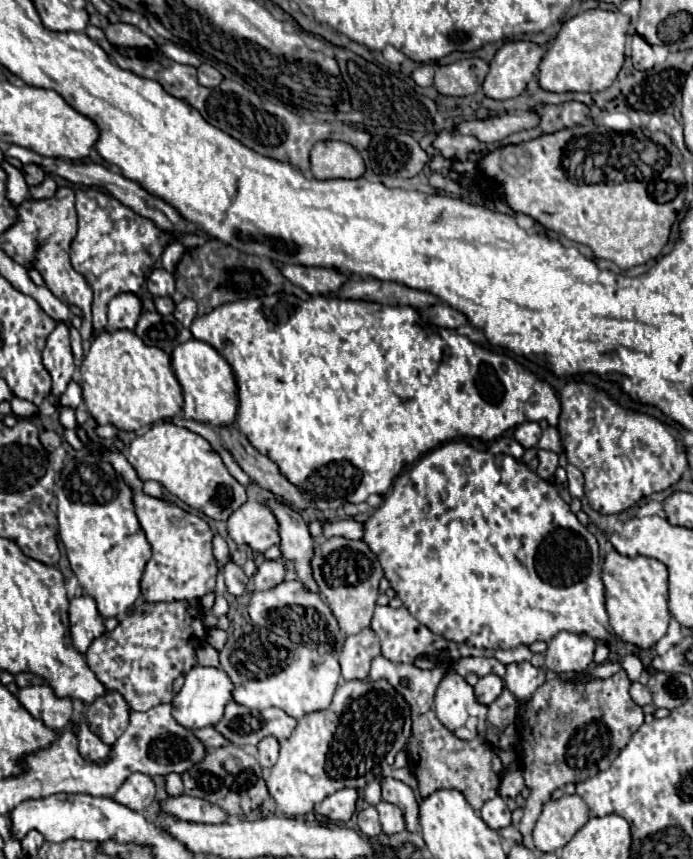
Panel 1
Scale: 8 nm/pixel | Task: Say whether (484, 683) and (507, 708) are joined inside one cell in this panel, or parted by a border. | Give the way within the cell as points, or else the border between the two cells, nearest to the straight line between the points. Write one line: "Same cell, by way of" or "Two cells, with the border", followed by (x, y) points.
Two cells, with the border (487, 707), (489, 706), (489, 704), (491, 704), (491, 702), (494, 702), (501, 695), (501, 692), (504, 690), (504, 687)

